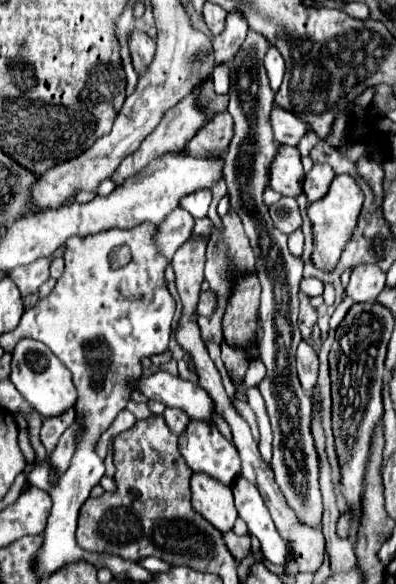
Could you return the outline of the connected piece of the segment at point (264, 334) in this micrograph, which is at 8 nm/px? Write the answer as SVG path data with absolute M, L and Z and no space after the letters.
M249 30L245 44L229 64L231 68L231 88L229 88L229 114L235 120L235 136L229 144L227 156L225 156L225 182L229 188L229 204L231 210L243 220L245 234L251 240L251 246L255 250L255 268L257 276L261 280L263 292L261 292L261 308L259 308L259 320L261 320L261 336L259 336L259 358L267 366L267 376L259 382L259 390L265 398L267 412L273 426L273 460L271 468L275 472L275 482L279 484L283 496L289 500L289 506L295 510L297 518L309 526L321 524L323 514L323 500L319 492L319 460L317 450L311 436L311 398L303 392L299 380L297 380L297 368L295 368L295 350L301 342L301 332L297 328L297 314L299 314L299 282L303 278L303 260L293 256L287 250L287 236L279 232L269 216L269 208L263 202L263 192L269 188L269 164L273 162L273 156L277 154L277 142L273 140L273 130L269 128L269 112L273 110L273 90L269 88L269 78L263 66L263 56L269 50L269 42L259 36L257 32Z

